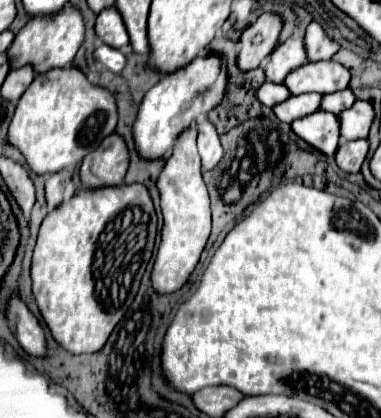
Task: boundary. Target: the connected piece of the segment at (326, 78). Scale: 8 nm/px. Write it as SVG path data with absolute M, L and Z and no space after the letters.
M338 61L306 63L304 67L292 71L284 83L292 91L292 95L302 95L312 91L326 95L346 89L350 83L350 71Z

